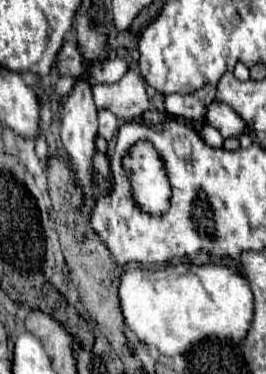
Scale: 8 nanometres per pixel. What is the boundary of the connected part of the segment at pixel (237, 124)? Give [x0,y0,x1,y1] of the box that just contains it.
[206,101,246,137]

